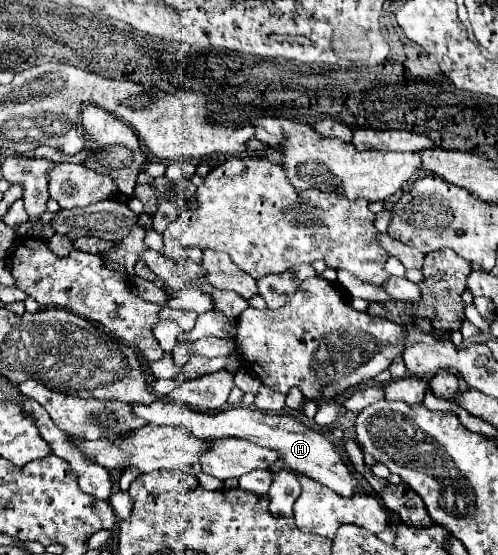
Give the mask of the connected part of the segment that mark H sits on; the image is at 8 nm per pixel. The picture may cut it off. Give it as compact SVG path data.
M159 398L153 404L129 404L133 414L143 418L149 424L171 424L171 426L183 426L187 428L193 436L197 438L245 438L257 446L265 446L271 450L279 452L279 460L271 466L271 472L281 470L283 466L287 470L295 470L299 474L305 474L327 488L335 490L341 496L353 494L353 490L363 490L363 486L353 478L351 470L343 462L343 458L337 454L333 442L329 442L325 436L319 432L307 428L303 422L295 420L293 416L287 414L275 414L275 412L263 412L263 410L253 410L253 408L243 408L235 406L223 412L213 412L213 414L203 414L199 410L193 410L185 404L177 404L169 398Z

